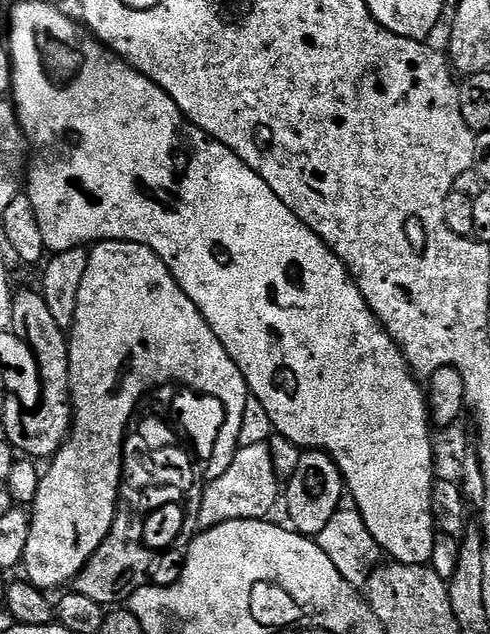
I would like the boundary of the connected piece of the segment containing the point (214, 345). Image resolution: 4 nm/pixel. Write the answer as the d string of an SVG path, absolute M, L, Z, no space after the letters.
M108 239L105 243L95 243L89 248L90 256L88 257L88 269L84 269L84 281L80 281L80 297L76 297L76 317L74 324L68 328L68 342L70 344L70 404L74 407L74 422L70 424L70 435L66 438L66 444L54 454L53 459L49 460L47 469L45 468L42 480L40 481L40 489L36 489L36 497L32 504L30 516L30 532L28 533L28 545L24 549L24 557L21 566L26 567L25 578L34 587L40 588L44 593L51 593L57 587L62 587L73 581L77 575L84 569L86 562L96 553L96 549L100 548L101 543L108 537L109 531L112 529L114 517L118 512L118 502L120 492L123 490L124 481L122 481L122 471L118 466L122 463L122 442L126 439L126 426L130 423L130 418L134 415L134 410L138 407L138 402L149 393L153 387L162 387L165 383L183 383L183 388L198 392L204 395L211 395L224 405L224 425L220 429L219 440L216 441L215 453L205 464L207 480L220 477L220 473L228 470L228 465L232 465L232 457L236 457L242 439L242 426L246 423L246 406L251 406L252 396L248 385L244 381L244 373L240 373L240 369L236 369L236 361L232 361L232 357L228 357L228 349L224 349L224 345L220 341L220 337L216 337L216 333L212 333L212 329L208 325L208 321L204 321L204 317L200 313L200 309L196 309L196 305L192 305L192 301L188 301L188 297L184 293L184 289L180 289L180 285L176 285L176 281L172 277L172 273L168 269L168 265L164 265L164 261L160 261L160 257L156 257L156 253L152 253L150 247L145 247L139 243L125 243L125 241L116 241Z

